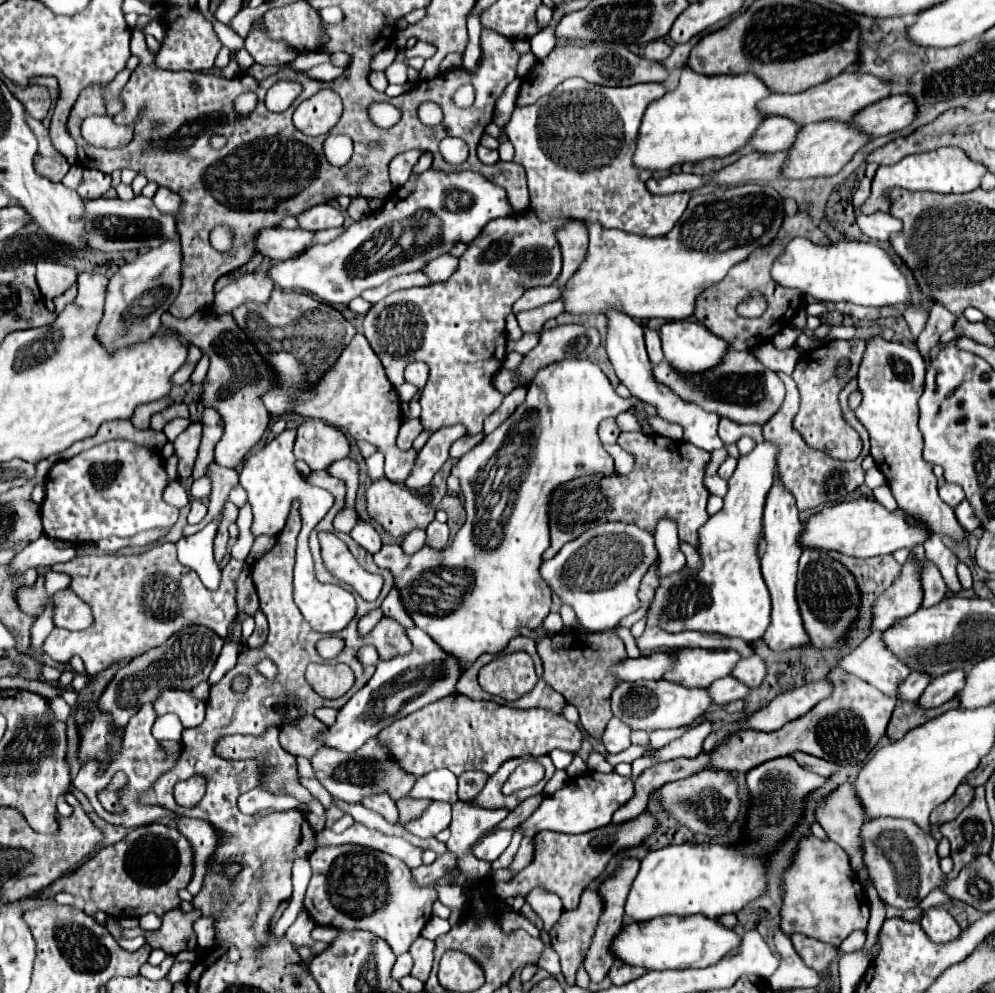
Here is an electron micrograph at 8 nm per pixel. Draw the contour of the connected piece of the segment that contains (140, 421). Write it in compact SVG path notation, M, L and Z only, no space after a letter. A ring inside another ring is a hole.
M158 399L158 401L152 401L152 403L140 405L140 409L134 413L134 417L130 421L136 429L148 429L150 427L150 417L154 413L166 409L166 407L168 407L168 399Z

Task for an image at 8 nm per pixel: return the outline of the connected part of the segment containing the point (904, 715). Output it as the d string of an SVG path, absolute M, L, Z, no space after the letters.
M956 698L946 702L946 705L940 705L936 709L930 709L930 711L918 709L914 703L916 701L912 701L912 703L898 703L896 705L896 709L892 713L892 719L890 719L890 725L888 725L888 733L886 733L892 741L902 739L910 729L920 727L926 721L930 721L930 719L946 713L948 709L954 709L959 706L959 701Z

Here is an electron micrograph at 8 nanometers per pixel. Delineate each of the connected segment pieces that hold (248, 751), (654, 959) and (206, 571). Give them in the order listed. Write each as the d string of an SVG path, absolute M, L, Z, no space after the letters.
M276 727L266 729L266 733L262 733L262 737L254 737L254 735L230 735L230 737L222 737L218 741L218 755L226 757L226 759L256 759L262 765L262 777L260 777L260 787L266 787L270 793L274 795L292 795L298 801L306 801L310 803L314 797L310 795L310 791L306 791L300 783L298 783L298 771L296 771L296 761L294 757L284 751L278 745L278 735L276 735Z
M704 915L690 917L658 917L650 921L638 921L624 927L624 931L614 939L610 951L614 951L614 959L622 963L644 967L646 971L666 971L666 969L690 969L690 967L710 967L720 961L728 951L740 945L740 935L732 929L720 925L716 919L708 919Z
M218 519L208 523L202 531L190 535L190 537L182 537L176 545L178 545L178 561L190 569L194 569L198 573L198 577L202 579L204 585L208 585L208 589L218 589L220 583L220 567L214 561L214 535L218 529Z

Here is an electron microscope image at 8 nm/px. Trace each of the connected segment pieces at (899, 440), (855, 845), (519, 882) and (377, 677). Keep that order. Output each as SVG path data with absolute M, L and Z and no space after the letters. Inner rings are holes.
M880 335L870 337L858 369L858 387L864 397L856 409L856 419L870 433L870 453L878 469L884 473L898 507L918 517L918 521L932 527L932 531L948 535L952 541L964 541L966 531L958 525L952 507L938 497L936 475L932 473L932 465L922 457L918 399L924 391L924 373L924 359L916 347L886 341Z
M844 783L832 793L824 795L816 807L816 821L824 827L832 841L850 853L850 863L858 879L868 881L858 841L858 831L866 823L866 817L854 793L854 787L850 783Z
M642 813L638 819L622 823L622 825L606 825L588 833L580 833L580 835L564 835L564 833L556 833L556 831L542 831L538 833L532 843L534 843L534 859L532 863L522 869L512 881L502 883L502 881L494 881L492 883L492 891L496 897L500 899L508 899L508 897L524 897L536 889L542 887L550 893L556 893L562 903L564 909L574 909L580 901L582 891L586 889L586 885L596 879L608 865L608 861L622 849L630 849L640 845L646 837L650 837L656 829L656 819L650 813Z
M408 627L406 635L414 643L414 649L410 655L396 657L392 661L379 659L376 649L371 645L365 645L358 651L358 659L364 664L376 666L374 677L350 697L350 701L338 711L334 725L326 727L324 731L316 733L316 741L324 747L338 749L344 753L358 751L370 737L376 737L384 727L390 723L406 717L408 713L414 713L422 709L428 703L434 703L442 697L448 697L456 693L456 683L460 679L460 665L454 657L444 653L434 641L418 627ZM396 695L396 705L392 703Z

